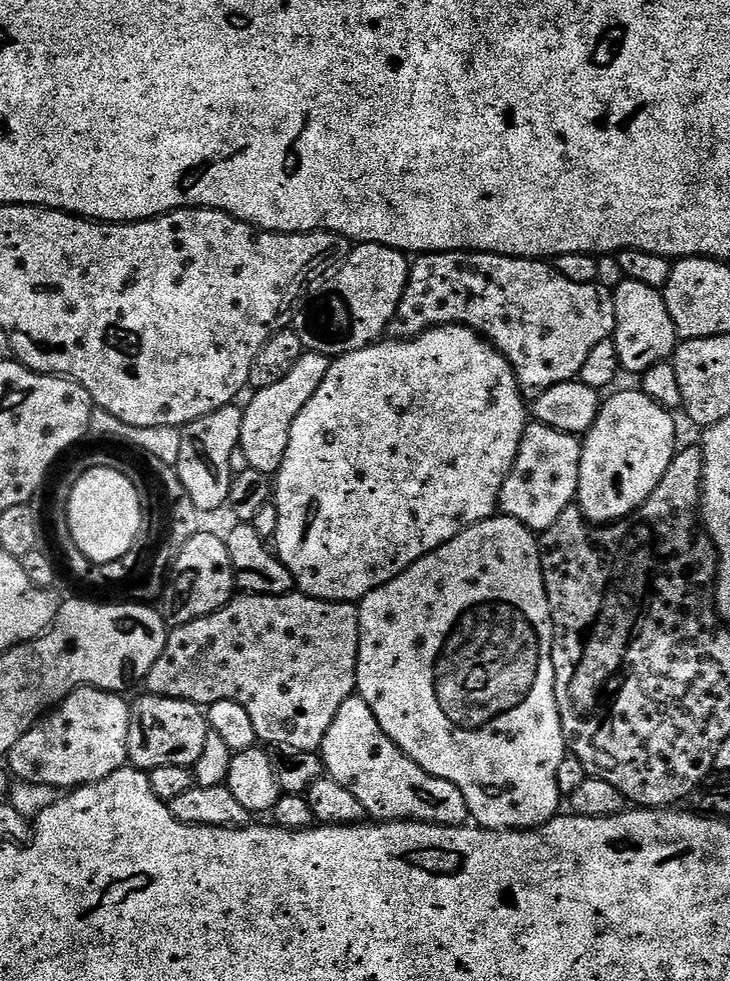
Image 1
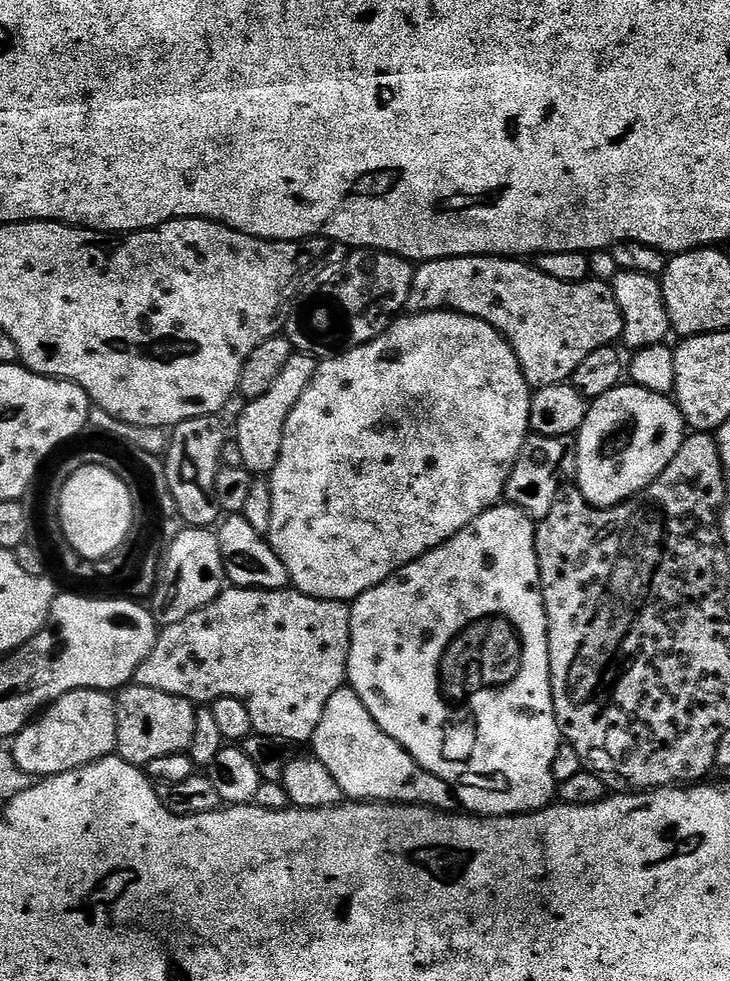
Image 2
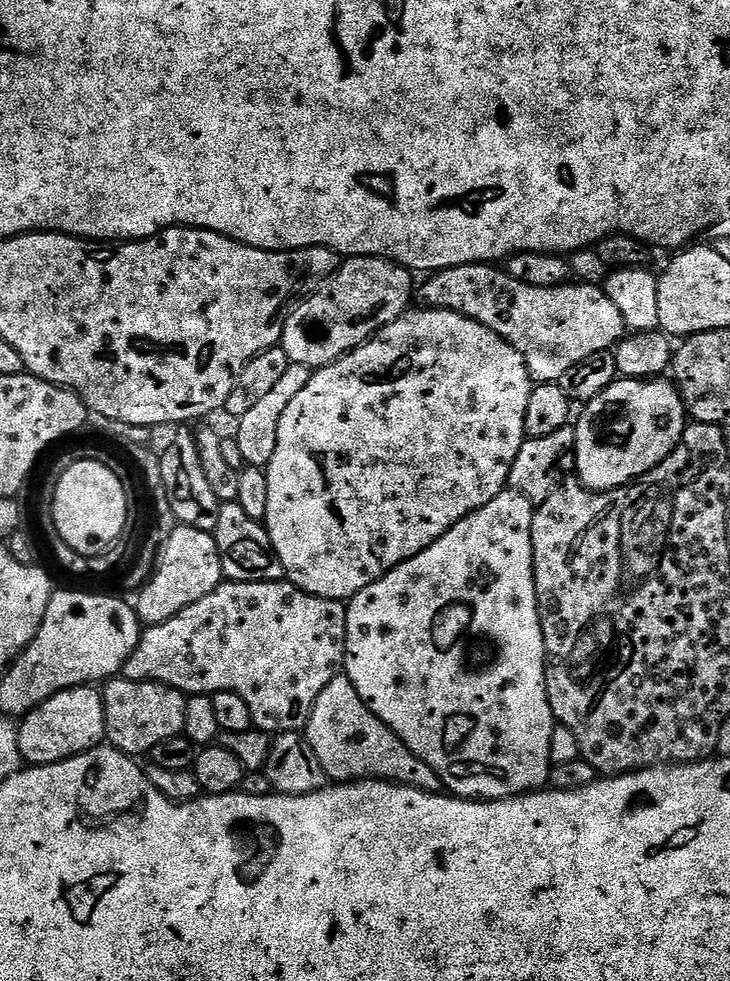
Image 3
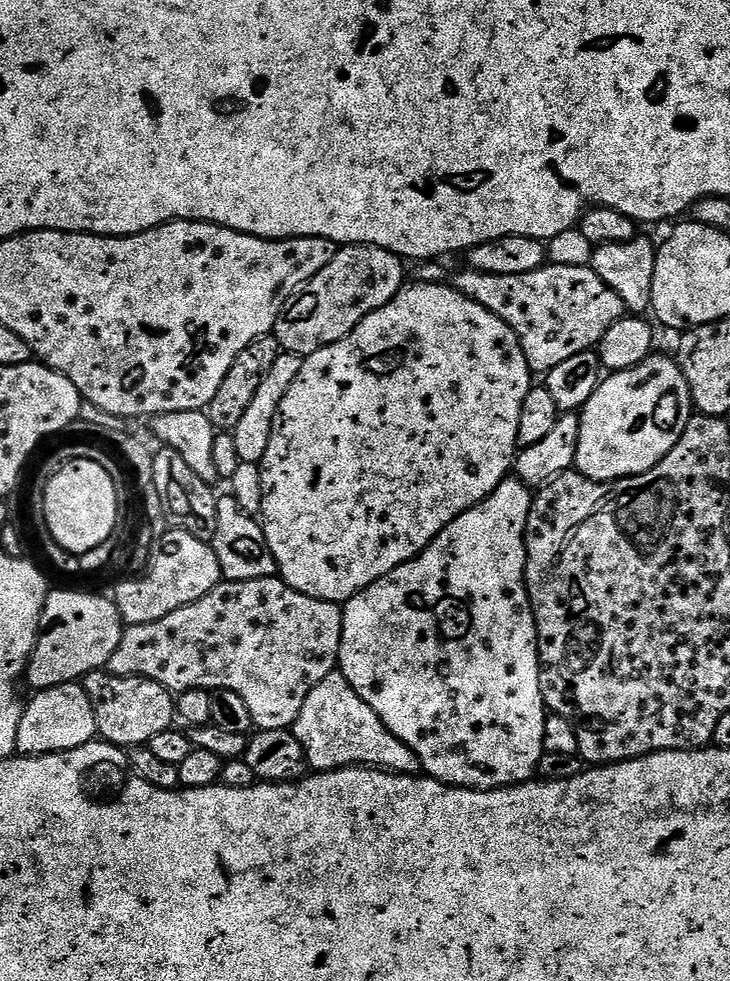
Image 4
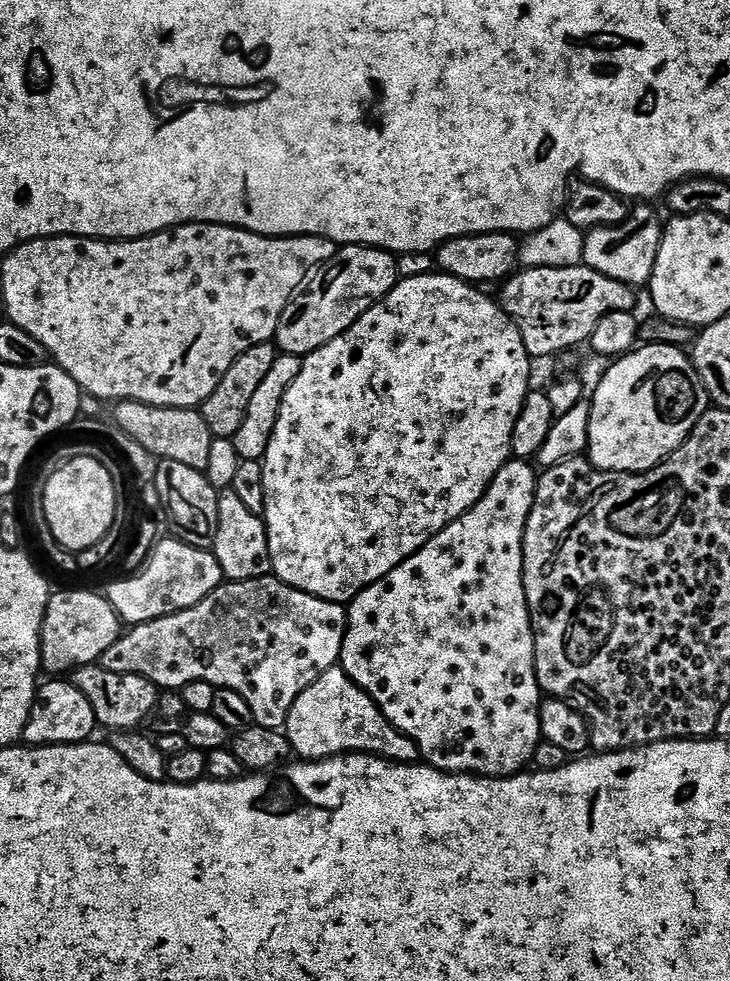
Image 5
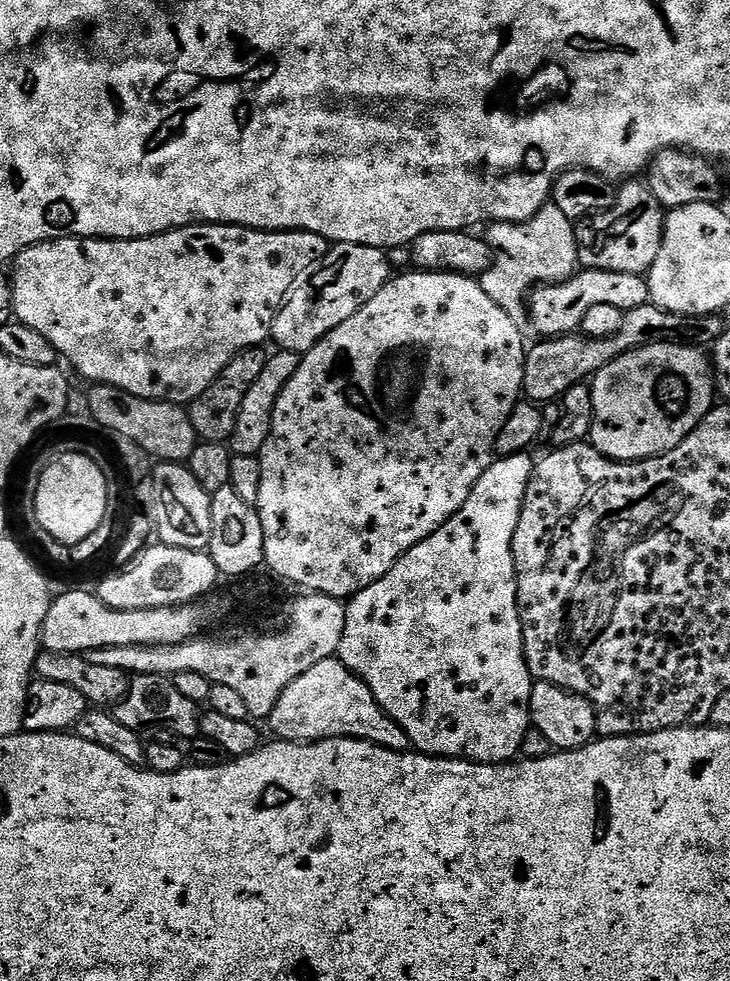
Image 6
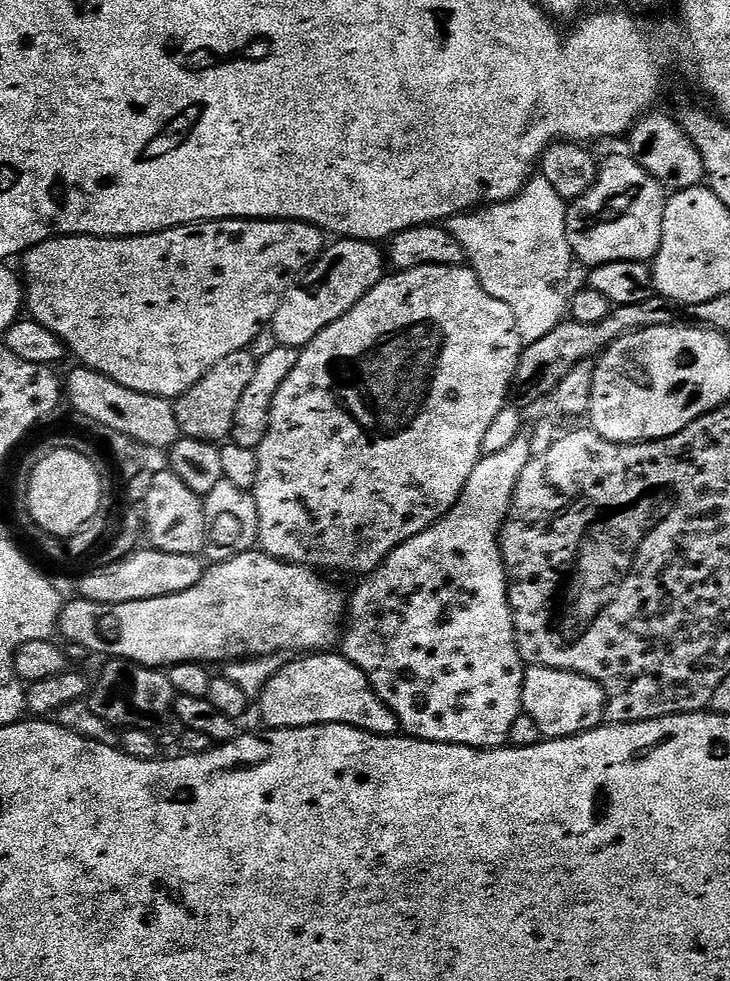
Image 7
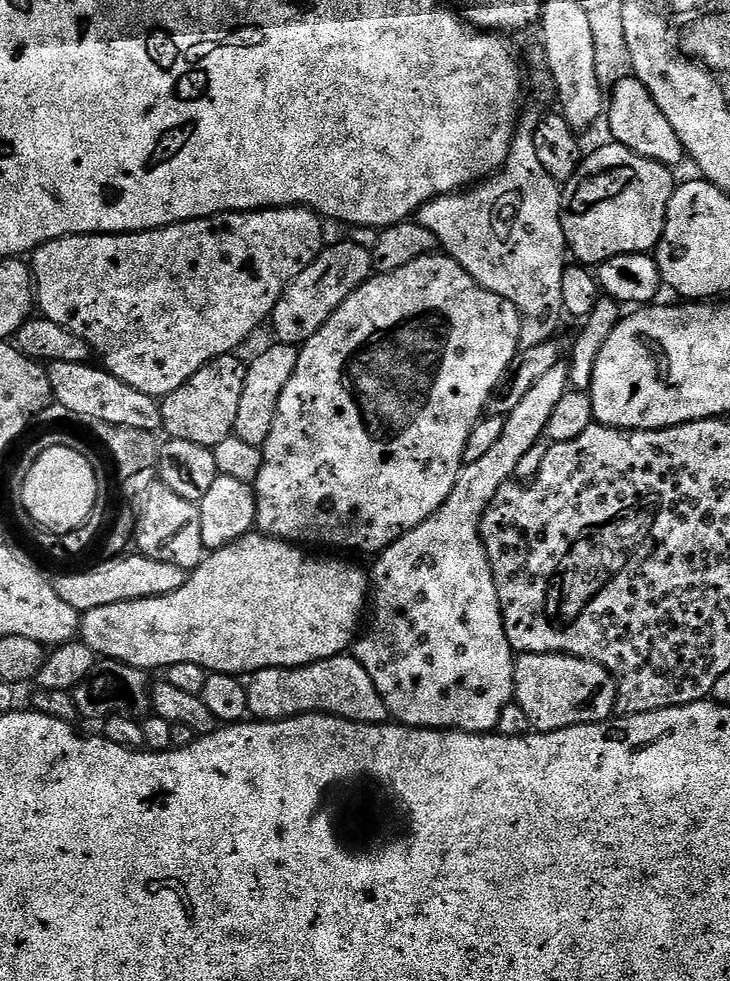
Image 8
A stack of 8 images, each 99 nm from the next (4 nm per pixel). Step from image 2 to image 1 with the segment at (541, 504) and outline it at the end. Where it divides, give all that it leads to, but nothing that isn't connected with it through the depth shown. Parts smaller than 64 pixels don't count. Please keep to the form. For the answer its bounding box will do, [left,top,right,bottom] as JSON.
[499,423,580,534]

